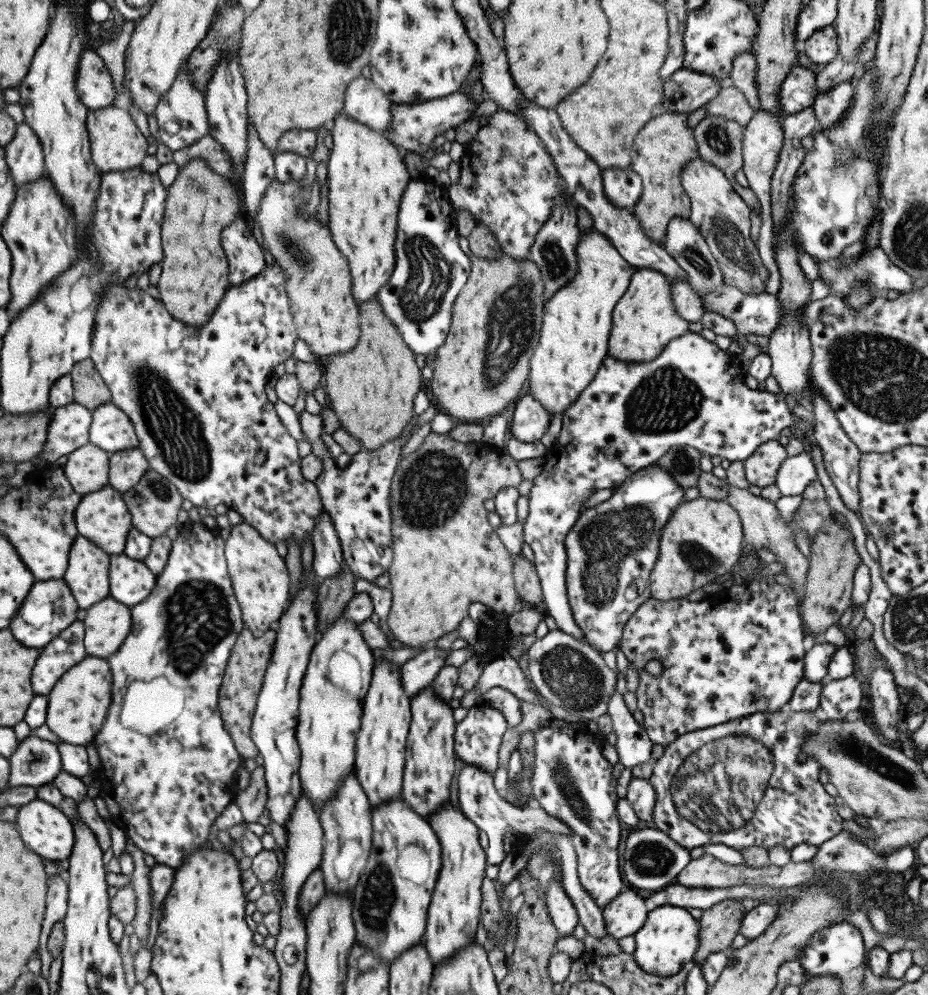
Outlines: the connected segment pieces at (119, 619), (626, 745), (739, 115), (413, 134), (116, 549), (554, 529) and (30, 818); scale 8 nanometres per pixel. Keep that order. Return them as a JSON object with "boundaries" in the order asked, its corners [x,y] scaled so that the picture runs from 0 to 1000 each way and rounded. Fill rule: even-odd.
{"boundaries":[[[[116,599],[93,613],[93,619],[88,625],[92,627],[89,647],[94,658],[115,662],[124,657],[129,649],[133,649],[134,642],[140,637],[141,610]]],[[[662,694],[654,708],[654,717],[661,726],[661,735],[664,738],[663,753],[666,764],[673,772],[683,772],[703,764],[702,756],[705,747],[698,737],[681,720],[671,699]]],[[[780,86],[774,96],[769,97],[765,104],[761,105],[761,118],[779,117],[784,121],[793,122],[800,127],[804,127],[810,116],[814,114],[804,96],[792,86]]],[[[491,92],[483,97],[464,99],[444,106],[427,106],[425,104],[421,112],[421,129],[413,135],[434,155],[440,152],[455,155],[463,149],[463,145],[471,136],[480,134],[485,129],[490,130],[505,121],[514,109],[515,105],[509,103],[509,98],[504,98],[502,94],[496,94],[496,92]]],[[[117,486],[103,494],[89,497],[82,510],[81,525],[83,535],[119,558],[131,558],[138,536],[143,531],[141,519],[131,495]]],[[[741,334],[732,338],[731,340],[725,340],[720,346],[714,350],[714,353],[709,359],[705,360],[700,364],[672,364],[669,362],[664,362],[661,358],[653,357],[642,378],[636,383],[636,386],[631,391],[625,395],[625,398],[607,414],[606,430],[600,443],[594,448],[593,452],[589,452],[586,456],[587,465],[585,473],[582,477],[575,480],[575,488],[573,488],[570,502],[571,516],[565,529],[565,546],[575,554],[575,567],[579,574],[579,579],[581,580],[581,585],[583,588],[583,593],[585,596],[585,614],[587,618],[597,621],[601,631],[610,637],[619,639],[631,647],[634,643],[630,643],[628,638],[628,633],[623,631],[619,620],[616,619],[616,614],[614,611],[614,606],[612,605],[612,594],[610,594],[610,568],[611,568],[611,556],[609,551],[610,539],[612,535],[616,533],[621,523],[625,521],[625,517],[631,512],[627,511],[627,507],[636,501],[637,496],[640,496],[642,492],[647,490],[658,490],[668,488],[673,482],[677,482],[683,475],[686,475],[690,471],[704,468],[707,466],[716,455],[723,450],[723,448],[742,448],[748,449],[752,454],[764,456],[767,458],[776,458],[778,461],[782,460],[788,464],[791,463],[803,463],[819,447],[824,444],[838,441],[841,438],[841,433],[845,430],[852,430],[857,428],[859,433],[869,434],[876,431],[876,426],[870,422],[859,421],[856,416],[849,411],[849,406],[847,401],[845,401],[845,396],[841,395],[830,395],[828,393],[821,393],[819,391],[808,391],[802,385],[803,375],[800,374],[800,368],[797,367],[796,359],[784,353],[776,351],[772,345],[765,344],[754,335]],[[653,448],[662,450],[662,459],[653,460]]],[[[41,802],[34,803],[30,808],[20,811],[16,827],[28,852],[46,863],[68,865],[77,859],[81,849],[81,834],[73,821],[59,810]]]]}

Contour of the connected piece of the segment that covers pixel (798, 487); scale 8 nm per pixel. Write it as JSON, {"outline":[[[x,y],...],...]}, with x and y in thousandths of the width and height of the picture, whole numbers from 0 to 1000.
{"outline":[[[867,452],[857,458],[850,458],[838,471],[835,487],[843,498],[860,498],[880,480],[873,453]]]}

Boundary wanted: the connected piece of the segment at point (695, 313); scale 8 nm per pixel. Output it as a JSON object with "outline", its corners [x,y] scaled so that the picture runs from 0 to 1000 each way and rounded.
{"outline":[[[723,281],[723,294],[726,309],[731,317],[742,325],[752,324],[759,318],[761,310],[755,303],[755,297],[749,293],[748,289],[737,281]]]}

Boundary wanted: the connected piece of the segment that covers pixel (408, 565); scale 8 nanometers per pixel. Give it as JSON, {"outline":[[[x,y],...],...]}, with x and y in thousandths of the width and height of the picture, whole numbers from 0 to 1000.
{"outline":[[[464,434],[460,437],[448,453],[439,457],[428,466],[425,478],[420,485],[419,510],[422,514],[422,544],[425,544],[425,561],[419,569],[420,586],[418,592],[422,594],[423,602],[420,615],[417,619],[418,629],[435,651],[457,653],[457,649],[464,644],[492,633],[494,628],[504,619],[504,610],[510,605],[523,607],[536,616],[548,619],[554,615],[559,598],[556,595],[553,579],[554,564],[543,547],[539,544],[534,532],[529,529],[526,523],[526,513],[522,510],[522,504],[532,502],[543,489],[558,489],[564,483],[558,463],[552,460],[545,452],[528,449],[519,444],[499,445],[490,443],[487,439],[476,434]]]}

